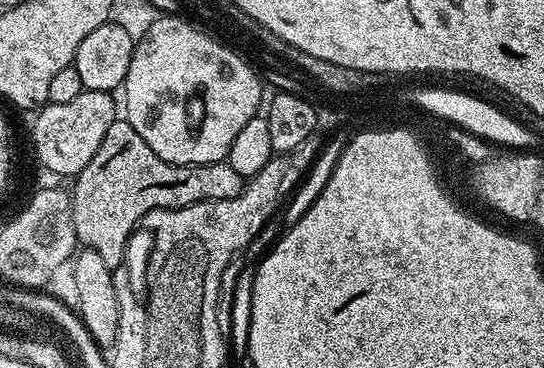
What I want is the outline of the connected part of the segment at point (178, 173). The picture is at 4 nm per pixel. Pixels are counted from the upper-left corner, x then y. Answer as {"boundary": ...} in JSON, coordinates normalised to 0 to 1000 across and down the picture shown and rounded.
{"boundary":[[[232,326],[202,337],[195,380],[188,380],[180,413],[173,413],[173,435],[165,435],[165,446],[158,446],[158,457],[138,476],[134,495],[140,497],[129,505],[129,524],[142,660],[188,696],[188,707],[195,707],[208,728],[219,723],[228,704],[228,677],[235,668],[244,625],[278,571],[318,571],[358,549],[415,543],[423,533],[438,533],[438,522],[445,522],[452,503],[452,486],[438,478],[438,467],[430,467],[430,457],[423,457],[415,435],[369,451],[329,451],[298,435],[298,424],[290,424],[290,413],[283,413],[276,391],[268,391],[268,380],[261,380],[261,370],[254,370],[254,359],[246,359],[246,348]]]}

